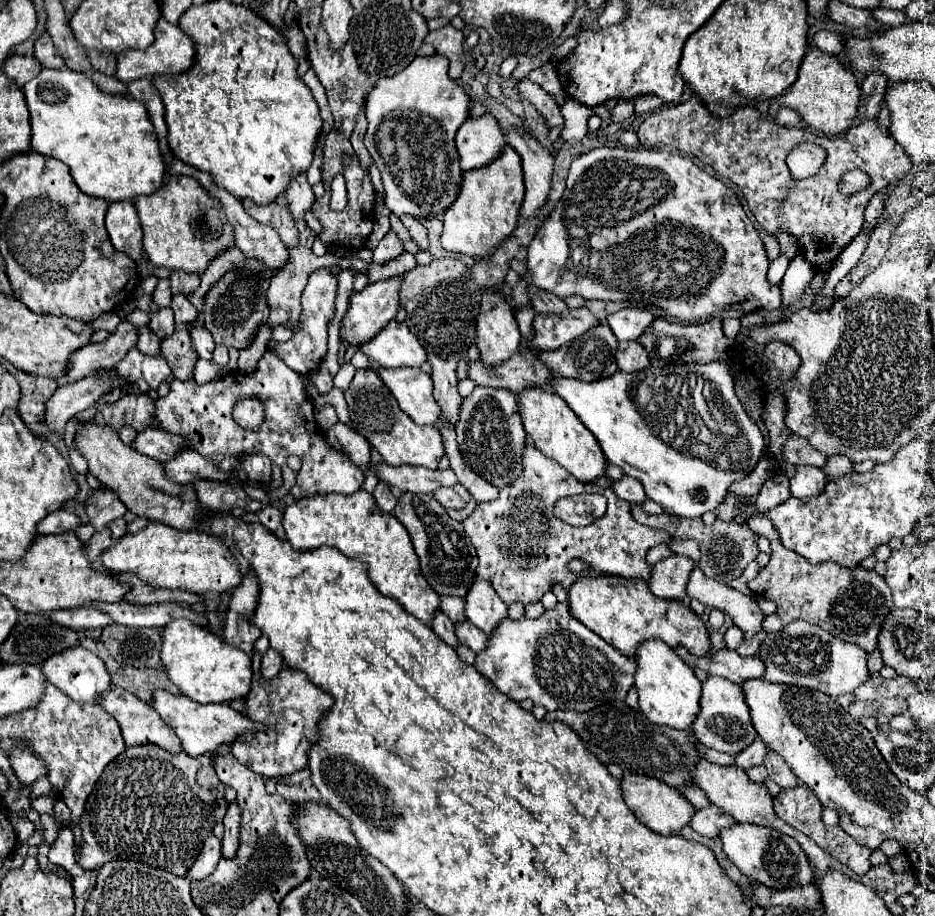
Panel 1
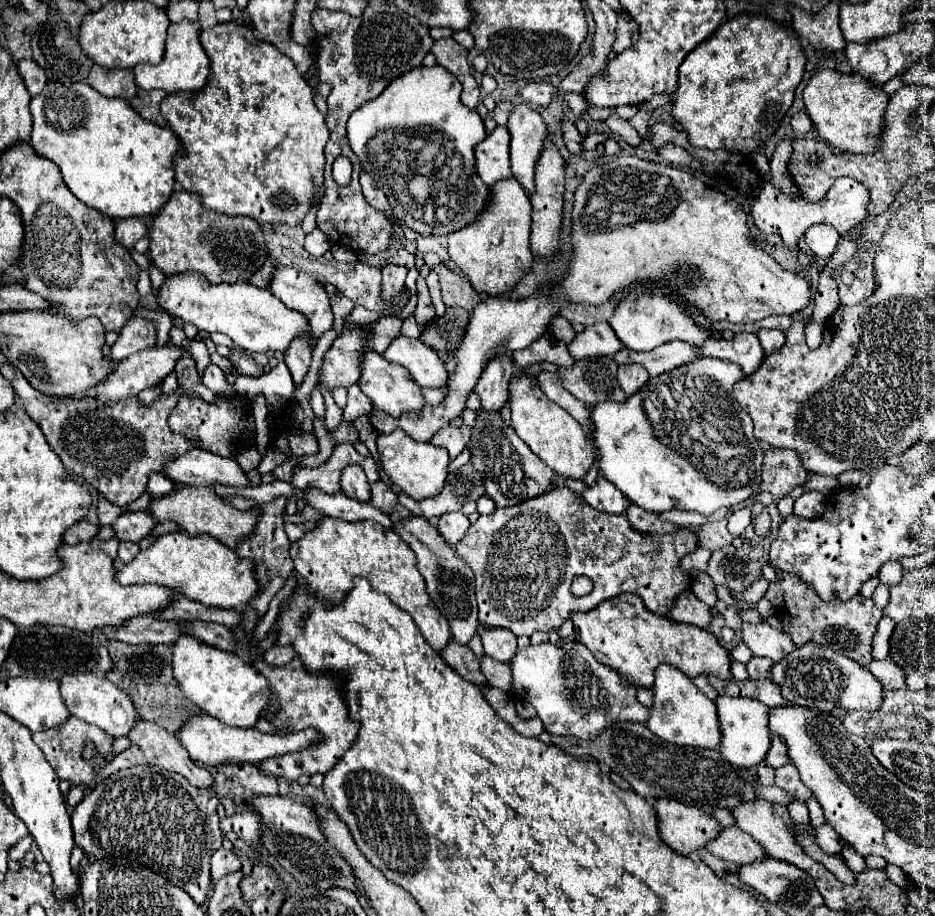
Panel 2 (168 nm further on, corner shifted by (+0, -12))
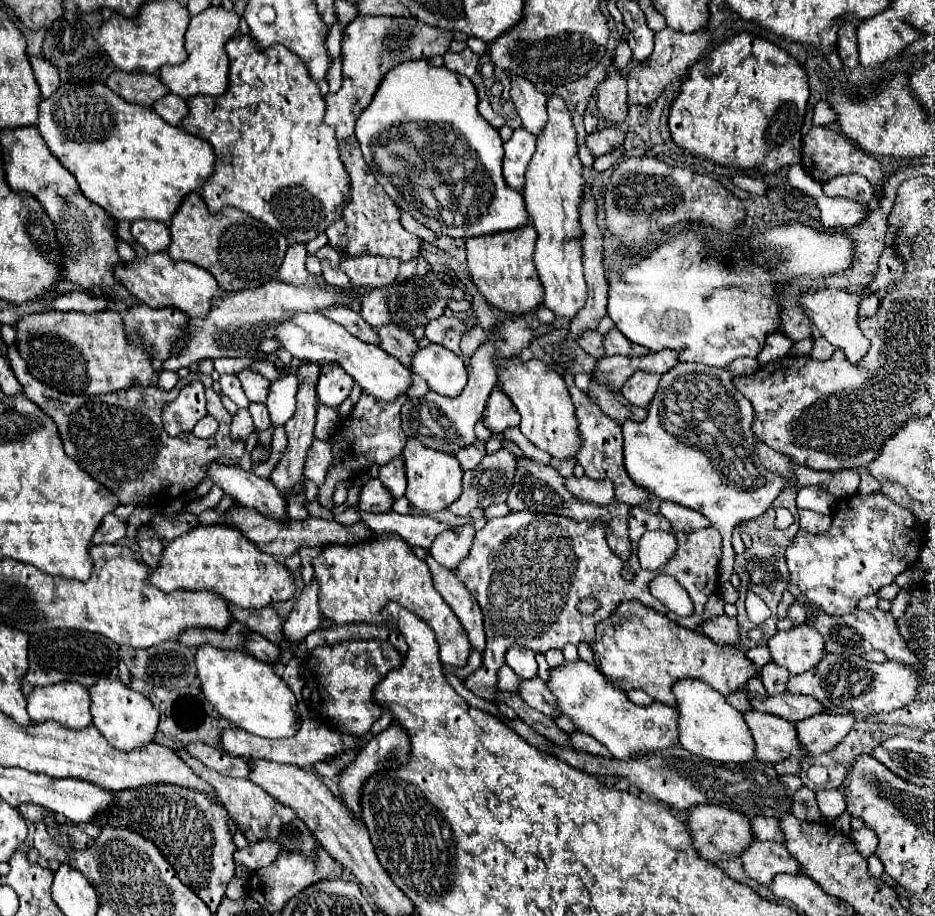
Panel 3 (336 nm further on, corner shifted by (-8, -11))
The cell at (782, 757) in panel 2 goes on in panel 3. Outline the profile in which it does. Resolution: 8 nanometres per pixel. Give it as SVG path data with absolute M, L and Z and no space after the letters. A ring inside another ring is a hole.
M819 713L819 717L809 717L807 721L797 721L797 737L799 747L805 755L817 757L821 753L831 751L835 745L843 741L843 737L853 727L853 715L829 715Z

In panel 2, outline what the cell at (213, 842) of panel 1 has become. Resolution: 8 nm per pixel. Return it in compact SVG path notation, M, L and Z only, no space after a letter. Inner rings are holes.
M219 848L213 854L213 858L211 858L211 878L213 878L213 882L217 882L225 874L231 874L231 872L237 872L237 870L241 870L241 862L237 860L235 852Z

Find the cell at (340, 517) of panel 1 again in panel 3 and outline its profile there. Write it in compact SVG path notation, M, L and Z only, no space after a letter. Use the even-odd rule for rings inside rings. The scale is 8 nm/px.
M381 533L379 541L371 541L371 545L325 545L321 553L311 559L311 565L315 569L315 579L319 581L319 609L323 617L337 625L357 621L379 623L379 611L389 601L397 601L435 631L441 663L455 667L467 663L471 645L465 629L433 587L427 563L417 559L407 541L395 537L395 533Z

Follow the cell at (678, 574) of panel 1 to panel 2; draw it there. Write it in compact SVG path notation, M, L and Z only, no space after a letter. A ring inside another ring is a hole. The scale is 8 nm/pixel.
M693 592L685 594L683 598L679 598L679 602L675 602L675 610L671 610L671 618L675 622L693 624L703 630L707 630L713 620L711 608L707 604L703 604Z

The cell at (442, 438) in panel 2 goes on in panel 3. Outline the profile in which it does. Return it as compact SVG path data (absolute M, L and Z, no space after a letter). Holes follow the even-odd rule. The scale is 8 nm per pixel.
M475 439L471 445L459 449L459 453L455 453L455 457L461 463L461 469L475 469L479 465L479 461L485 455L485 441Z

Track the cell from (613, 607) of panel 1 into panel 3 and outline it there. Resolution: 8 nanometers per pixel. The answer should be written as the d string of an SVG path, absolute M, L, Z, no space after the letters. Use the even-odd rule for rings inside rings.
M623 601L607 621L601 621L595 629L595 641L589 643L599 671L607 675L615 687L623 691L643 689L655 701L669 707L675 705L671 685L681 677L693 677L709 683L719 693L727 695L741 689L753 675L755 665L745 653L733 645L717 645L699 631L683 629L675 625L667 615L639 605L639 601Z

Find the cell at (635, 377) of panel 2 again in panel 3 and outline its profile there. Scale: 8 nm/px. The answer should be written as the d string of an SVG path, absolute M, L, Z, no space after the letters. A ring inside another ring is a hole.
M635 371L629 381L623 385L621 393L625 395L627 401L631 401L637 407L647 407L657 391L659 375L657 373L647 373L647 371Z

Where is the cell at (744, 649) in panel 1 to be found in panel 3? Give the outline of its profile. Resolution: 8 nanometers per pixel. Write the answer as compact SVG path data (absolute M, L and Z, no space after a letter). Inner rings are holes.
M767 663L765 669L761 669L761 681L767 689L769 695L779 695L783 693L787 687L787 679L789 679L789 673L787 669L775 665L775 663Z

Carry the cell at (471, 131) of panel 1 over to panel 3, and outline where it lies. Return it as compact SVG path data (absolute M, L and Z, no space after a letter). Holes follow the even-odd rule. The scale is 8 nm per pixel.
M523 127L515 129L511 139L503 143L503 177L509 187L521 191L525 185L525 169L535 153L535 137L527 133Z

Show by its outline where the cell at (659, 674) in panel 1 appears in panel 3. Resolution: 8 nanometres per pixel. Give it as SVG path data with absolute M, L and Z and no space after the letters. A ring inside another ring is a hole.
M679 679L673 683L673 695L677 699L677 727L683 749L719 763L745 763L753 759L755 745L743 715L733 709L719 691L699 679Z

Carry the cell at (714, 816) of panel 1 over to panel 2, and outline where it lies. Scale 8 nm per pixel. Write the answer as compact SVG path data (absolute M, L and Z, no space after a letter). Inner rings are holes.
M737 826L725 828L723 834L719 834L719 838L715 838L715 842L707 844L707 850L717 858L735 862L737 866L753 864L757 860L767 858L765 848Z

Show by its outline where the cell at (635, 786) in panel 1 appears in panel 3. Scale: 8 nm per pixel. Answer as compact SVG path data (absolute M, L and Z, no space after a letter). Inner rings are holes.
M695 805L693 809L687 809L687 827L693 841L693 847L697 849L699 857L705 861L717 863L721 859L735 859L741 855L741 851L753 841L749 819L741 813L717 807L717 805Z

